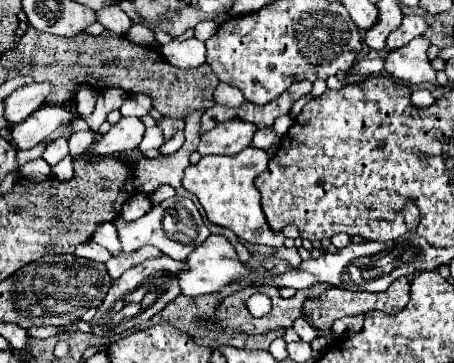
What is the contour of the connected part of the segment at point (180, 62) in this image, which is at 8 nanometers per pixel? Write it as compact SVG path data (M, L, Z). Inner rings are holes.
M189 38L185 42L169 42L161 46L161 52L165 56L165 60L169 60L169 64L173 64L175 68L181 70L189 70L189 68L199 68L201 64L205 64L205 42L197 40L197 38Z

